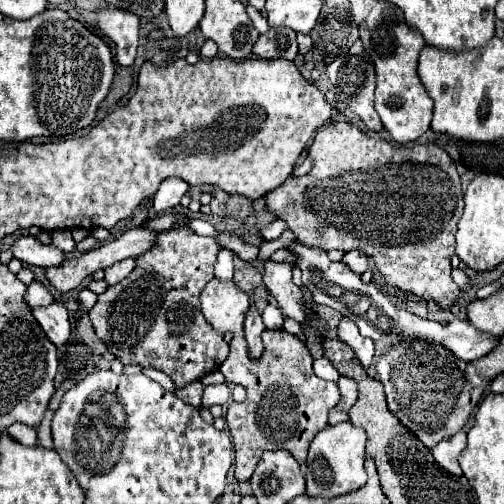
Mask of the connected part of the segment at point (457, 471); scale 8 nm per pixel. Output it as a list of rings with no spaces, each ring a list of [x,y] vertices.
[[[465,430],[457,432],[455,438],[451,440],[443,440],[433,448],[433,458],[439,466],[443,466],[449,474],[453,476],[461,476],[461,466],[459,466],[459,454],[465,450],[467,446],[467,434]]]

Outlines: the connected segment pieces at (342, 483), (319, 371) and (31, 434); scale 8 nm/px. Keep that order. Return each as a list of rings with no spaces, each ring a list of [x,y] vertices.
[[[341,422],[337,426],[327,426],[321,430],[309,446],[307,456],[307,494],[321,498],[335,498],[347,492],[359,490],[367,482],[367,474],[363,468],[365,462],[365,432],[355,428],[351,422]]]
[[[325,356],[321,358],[315,358],[313,360],[313,368],[315,368],[315,374],[323,380],[331,380],[331,382],[337,382],[339,380],[339,372],[329,364],[329,360]]]
[[[21,422],[11,424],[11,426],[7,428],[7,434],[9,434],[11,438],[15,438],[17,442],[25,444],[25,446],[33,446],[33,444],[37,442],[37,430],[31,428],[31,426],[27,426],[27,424],[21,424]]]

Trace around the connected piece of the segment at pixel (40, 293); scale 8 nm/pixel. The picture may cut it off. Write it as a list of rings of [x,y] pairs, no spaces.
[[[33,280],[33,282],[27,286],[25,302],[27,302],[31,308],[37,308],[37,306],[49,306],[49,304],[53,304],[53,296],[51,296],[51,292],[45,288],[43,282]]]

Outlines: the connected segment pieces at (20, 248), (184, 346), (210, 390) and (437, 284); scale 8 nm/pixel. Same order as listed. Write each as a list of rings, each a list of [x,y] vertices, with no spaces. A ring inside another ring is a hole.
[[[19,236],[13,242],[11,252],[15,258],[19,258],[23,264],[29,264],[29,266],[33,264],[33,266],[49,268],[49,266],[57,266],[63,260],[63,252],[51,246],[43,246],[33,236]]]
[[[187,226],[163,230],[157,234],[155,244],[135,260],[131,276],[99,294],[89,318],[97,336],[119,362],[163,370],[177,388],[185,388],[219,368],[227,358],[229,344],[205,322],[199,308],[199,294],[213,278],[217,252],[219,244],[213,238],[197,236]]]
[[[215,384],[215,386],[205,386],[203,392],[203,406],[209,408],[213,404],[225,404],[231,396],[231,390],[227,384]]]
[[[333,122],[327,124],[323,130],[317,132],[315,136],[315,146],[311,144],[309,148],[309,158],[313,160],[311,170],[305,176],[293,178],[289,176],[277,190],[269,192],[265,196],[265,206],[271,214],[275,214],[277,218],[283,218],[287,222],[287,228],[295,234],[295,238],[305,244],[305,246],[315,246],[315,248],[323,248],[323,250],[361,250],[363,254],[367,254],[369,258],[373,258],[375,268],[381,272],[381,276],[385,278],[387,286],[403,292],[403,294],[413,294],[419,296],[427,302],[435,302],[441,310],[451,308],[453,304],[457,304],[459,300],[459,286],[453,282],[451,278],[451,256],[455,254],[455,234],[457,234],[457,224],[459,224],[459,216],[463,212],[463,188],[461,188],[461,180],[459,174],[455,170],[453,160],[449,158],[449,154],[433,144],[427,146],[407,146],[407,148],[397,148],[393,144],[389,144],[387,140],[381,140],[377,136],[365,136],[357,126],[347,124],[347,122]]]

